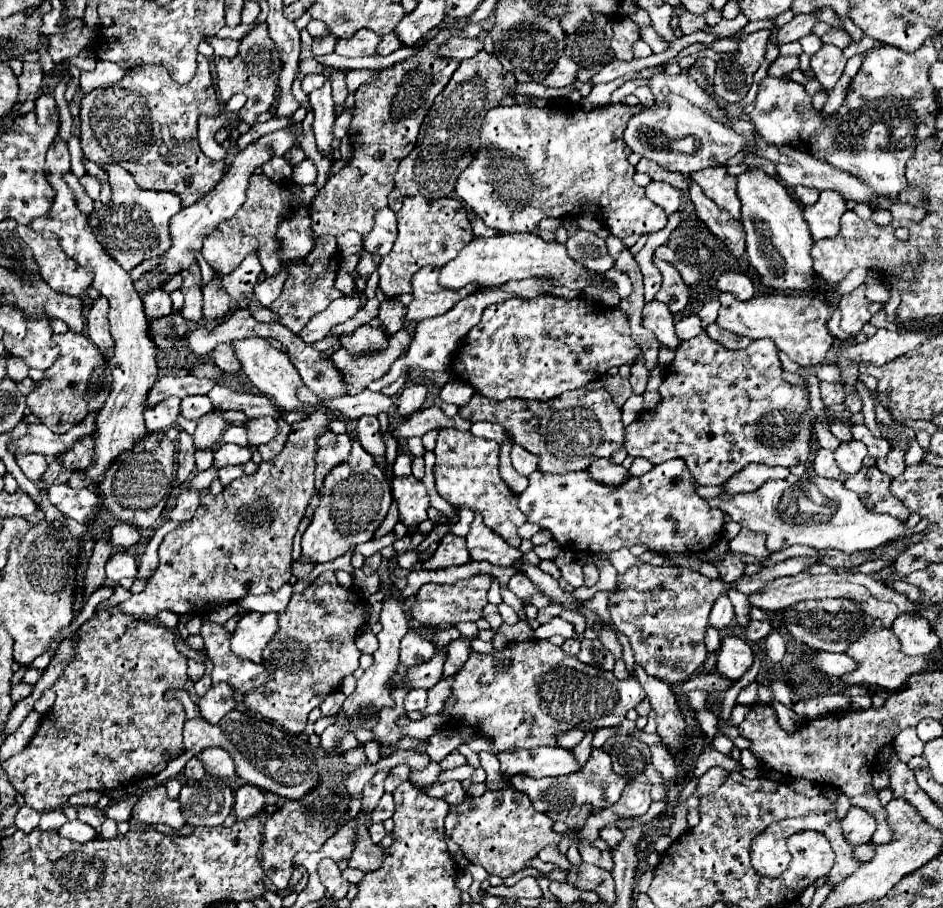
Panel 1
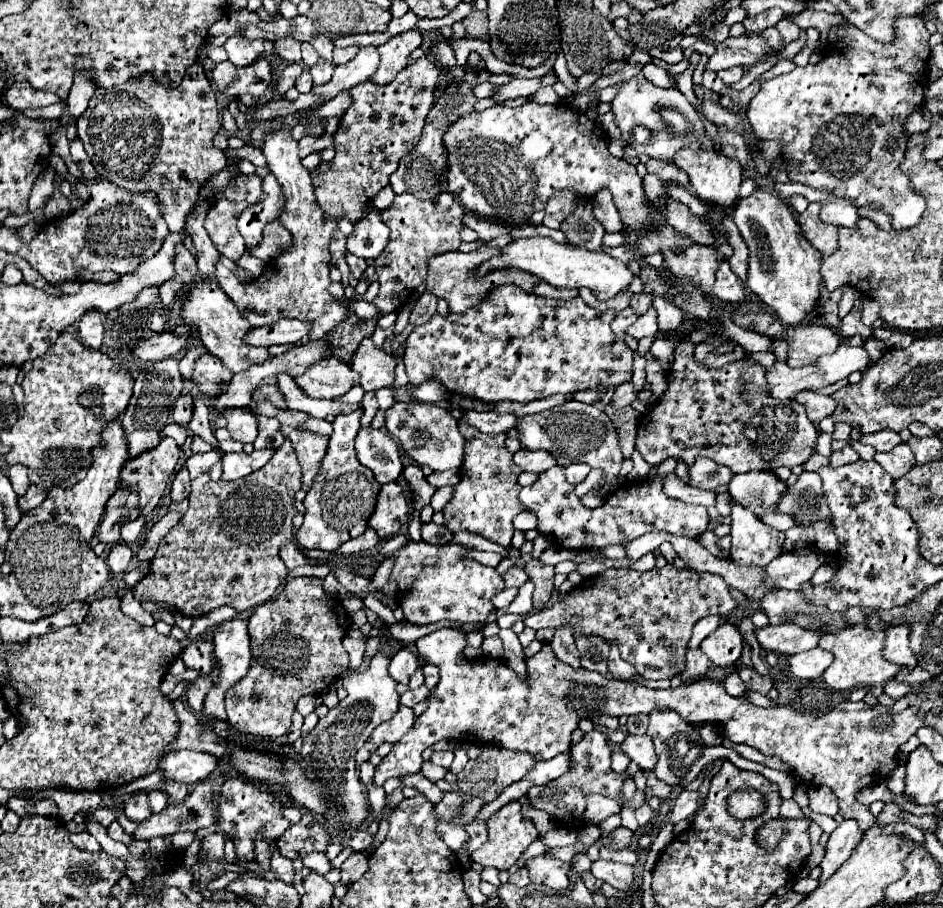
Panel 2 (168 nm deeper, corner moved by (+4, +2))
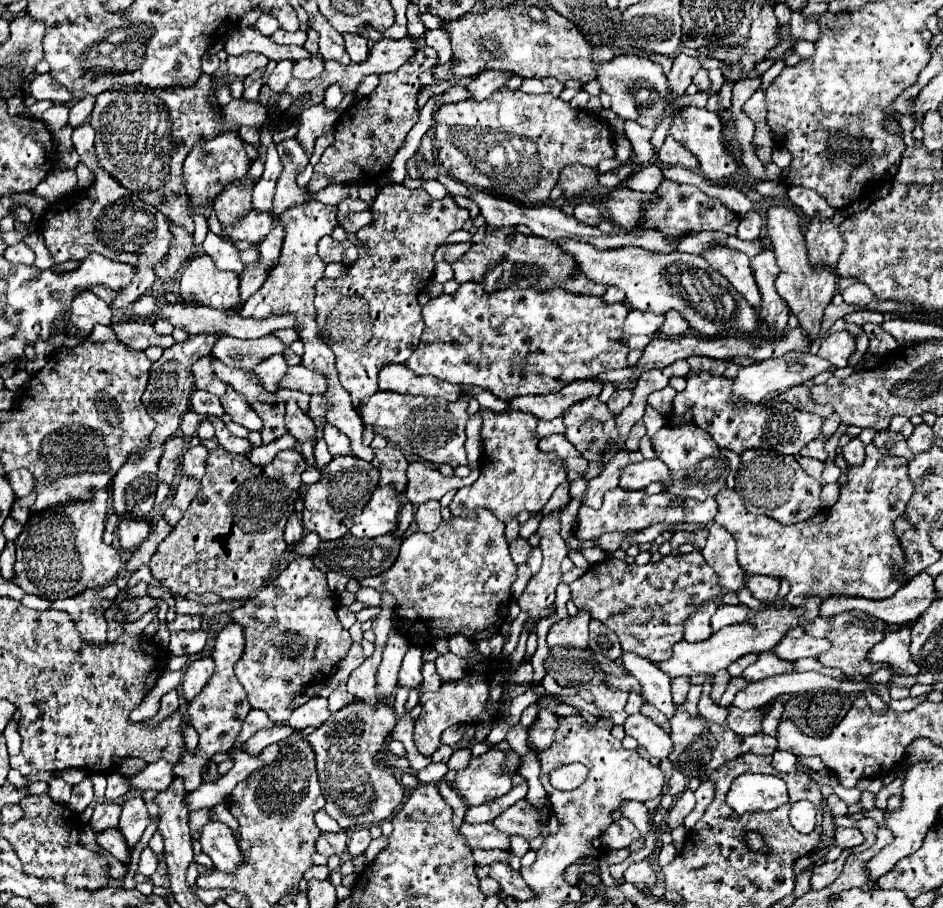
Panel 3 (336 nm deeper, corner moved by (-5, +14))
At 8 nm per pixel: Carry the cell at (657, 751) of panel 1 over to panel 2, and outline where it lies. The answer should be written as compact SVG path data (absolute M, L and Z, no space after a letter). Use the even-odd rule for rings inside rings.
M627 736L623 742L623 752L641 768L653 770L657 764L657 754L649 736Z

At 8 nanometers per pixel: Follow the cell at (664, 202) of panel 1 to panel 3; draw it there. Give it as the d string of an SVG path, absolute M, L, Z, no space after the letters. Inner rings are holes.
M648 164L642 170L630 174L626 180L622 180L622 186L638 192L654 192L660 182L662 182L660 168L656 164Z

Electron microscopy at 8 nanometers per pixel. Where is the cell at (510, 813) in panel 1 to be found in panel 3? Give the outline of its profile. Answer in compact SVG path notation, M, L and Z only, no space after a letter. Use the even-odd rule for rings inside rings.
M518 800L514 806L510 806L506 812L502 812L492 822L500 832L506 832L508 836L520 834L526 840L532 840L540 834L540 814L532 808L530 802Z

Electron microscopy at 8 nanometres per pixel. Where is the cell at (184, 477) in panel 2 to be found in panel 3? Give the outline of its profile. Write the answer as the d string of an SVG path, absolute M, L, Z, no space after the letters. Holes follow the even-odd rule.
M182 478L180 484L178 484L178 488L176 488L176 494L172 498L172 504L176 508L180 508L182 512L186 512L186 508L194 500L196 492L198 492L198 480L194 480L194 478Z

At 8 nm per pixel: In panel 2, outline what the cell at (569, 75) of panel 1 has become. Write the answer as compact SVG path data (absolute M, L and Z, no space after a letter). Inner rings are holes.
M515 78L507 84L497 86L493 98L497 102L505 102L507 98L519 98L519 96L533 96L533 92L537 92L541 88L541 78L533 78L533 80L525 80L525 78Z

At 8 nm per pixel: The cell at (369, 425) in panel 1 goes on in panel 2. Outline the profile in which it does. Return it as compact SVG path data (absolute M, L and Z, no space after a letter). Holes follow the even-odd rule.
M363 426L357 432L355 440L357 460L371 468L379 484L387 484L399 478L401 474L401 458L399 446L393 436L385 430L377 430L373 426Z

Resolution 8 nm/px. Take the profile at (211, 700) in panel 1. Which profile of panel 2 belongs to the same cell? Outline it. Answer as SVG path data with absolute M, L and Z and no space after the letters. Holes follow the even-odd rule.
M207 676L207 678L197 678L191 686L189 686L189 690L187 690L187 702L189 702L189 706L191 706L191 710L193 712L201 712L203 710L203 700L205 700L205 696L207 696L207 692L213 688L215 684L213 684L213 680Z

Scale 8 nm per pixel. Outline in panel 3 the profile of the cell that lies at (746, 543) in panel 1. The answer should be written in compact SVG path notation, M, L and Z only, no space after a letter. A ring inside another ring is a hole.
M868 444L864 464L850 468L848 482L850 486L840 490L840 500L832 508L824 508L812 518L790 526L784 526L768 516L750 514L734 490L722 488L716 494L718 514L714 522L724 526L734 536L738 548L738 564L746 574L766 574L790 582L790 592L784 598L788 604L798 606L810 594L846 594L874 600L888 598L900 588L900 582L894 580L894 574L904 566L904 552L894 534L894 520L904 512L906 502L912 496L912 484L908 480L908 462L902 458L882 456L874 444Z

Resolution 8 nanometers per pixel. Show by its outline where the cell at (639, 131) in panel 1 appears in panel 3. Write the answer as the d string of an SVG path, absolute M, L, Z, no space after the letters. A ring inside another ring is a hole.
M614 56L610 62L604 62L596 68L596 80L602 88L602 92L606 92L610 98L612 98L612 110L624 118L624 120L636 120L638 124L646 126L646 128L652 128L654 130L654 136L652 136L652 144L654 148L658 150L668 134L668 128L672 124L672 116L668 118L662 118L660 116L664 114L666 106L672 104L668 102L668 80L666 76L662 74L662 68L654 62L650 62L648 58L640 58L640 56ZM656 120L658 126L656 126Z

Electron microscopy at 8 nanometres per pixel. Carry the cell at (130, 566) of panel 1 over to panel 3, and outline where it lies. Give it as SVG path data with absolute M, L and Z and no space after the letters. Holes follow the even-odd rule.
M122 518L118 524L118 540L124 550L134 550L150 534L152 524L140 518Z

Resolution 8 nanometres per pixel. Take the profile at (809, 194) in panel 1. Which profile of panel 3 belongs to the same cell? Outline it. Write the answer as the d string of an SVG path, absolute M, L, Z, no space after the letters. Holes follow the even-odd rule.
M794 186L794 188L788 188L788 196L790 196L790 202L794 206L798 206L808 218L818 216L820 220L828 220L834 216L834 208L830 208L826 204L826 200L822 196L818 196L814 190Z

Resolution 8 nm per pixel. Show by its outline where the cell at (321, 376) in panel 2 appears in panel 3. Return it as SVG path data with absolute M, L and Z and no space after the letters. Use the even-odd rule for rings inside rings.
M302 364L290 366L286 370L286 376L282 378L282 384L278 388L290 388L290 390L300 390L306 394L324 394L326 392L326 376L318 372L310 372Z

